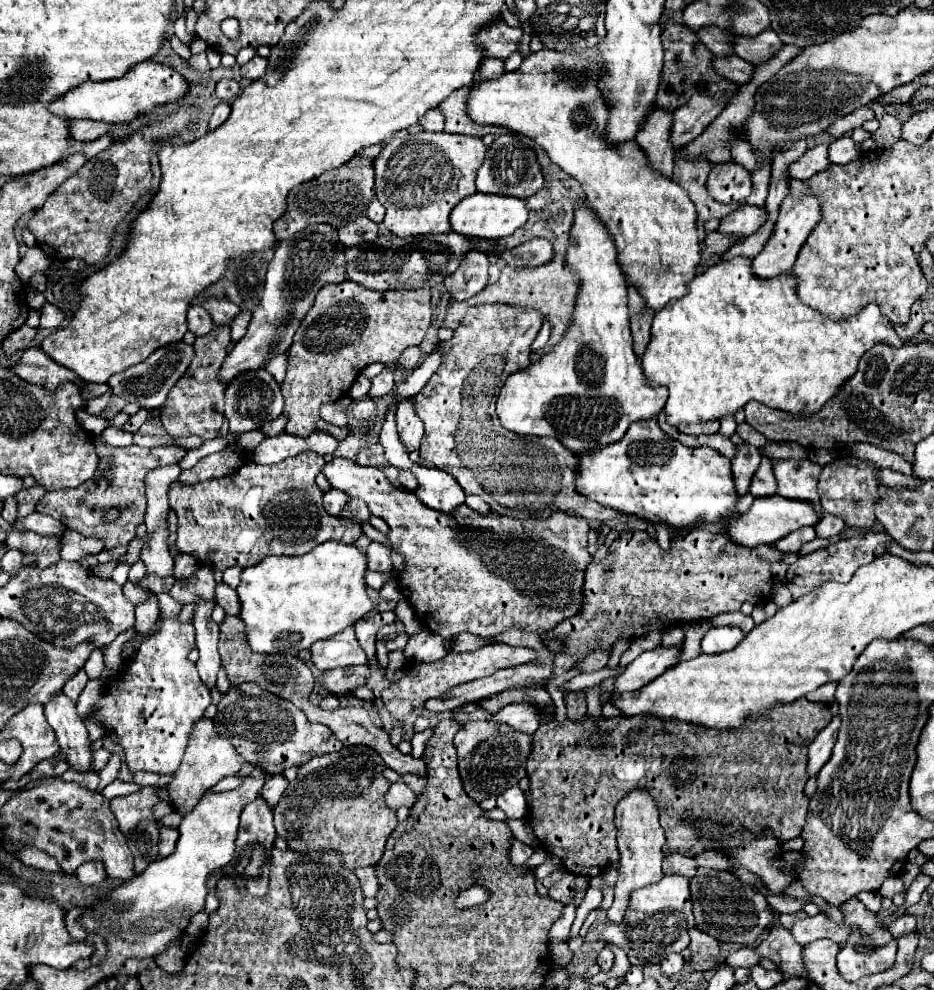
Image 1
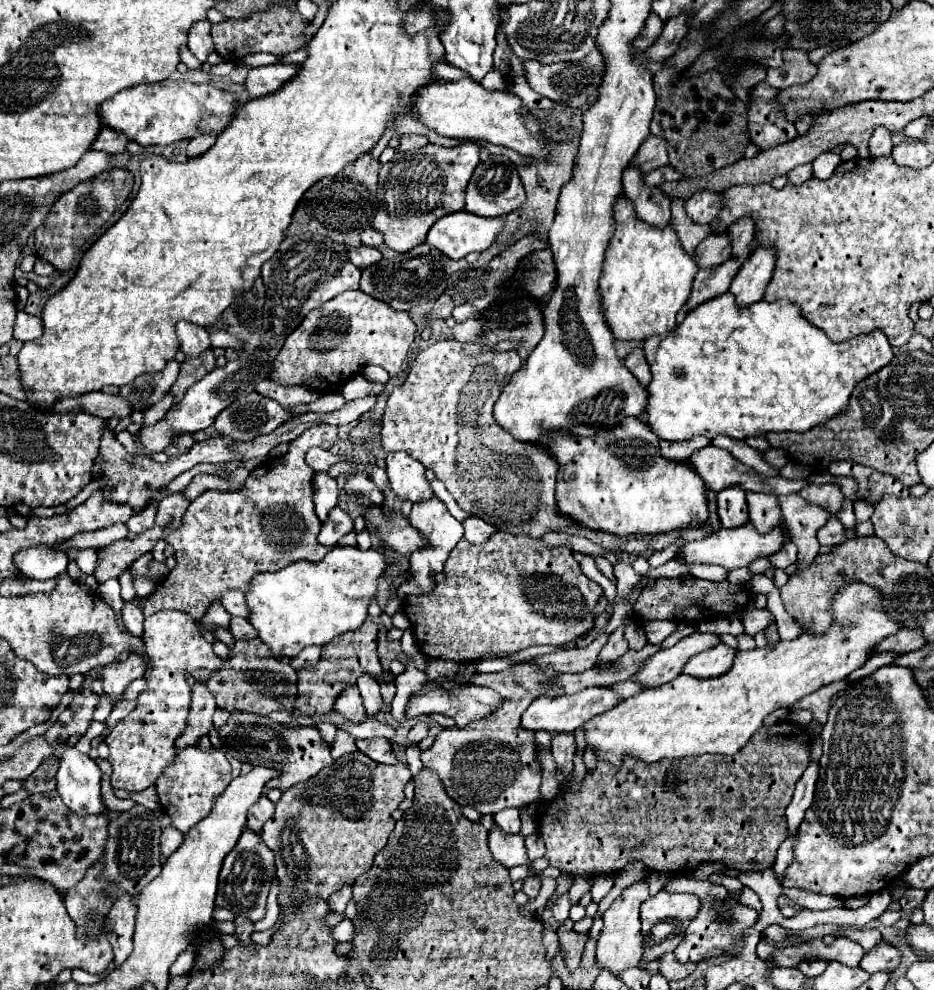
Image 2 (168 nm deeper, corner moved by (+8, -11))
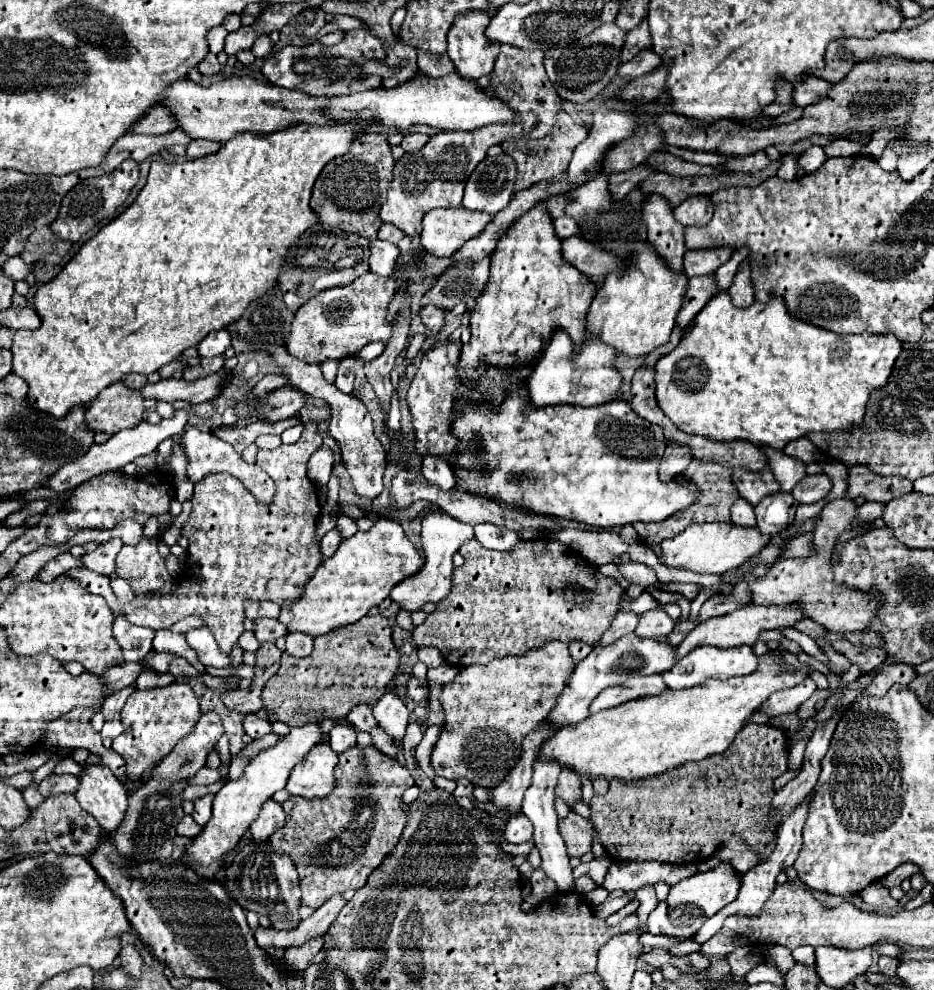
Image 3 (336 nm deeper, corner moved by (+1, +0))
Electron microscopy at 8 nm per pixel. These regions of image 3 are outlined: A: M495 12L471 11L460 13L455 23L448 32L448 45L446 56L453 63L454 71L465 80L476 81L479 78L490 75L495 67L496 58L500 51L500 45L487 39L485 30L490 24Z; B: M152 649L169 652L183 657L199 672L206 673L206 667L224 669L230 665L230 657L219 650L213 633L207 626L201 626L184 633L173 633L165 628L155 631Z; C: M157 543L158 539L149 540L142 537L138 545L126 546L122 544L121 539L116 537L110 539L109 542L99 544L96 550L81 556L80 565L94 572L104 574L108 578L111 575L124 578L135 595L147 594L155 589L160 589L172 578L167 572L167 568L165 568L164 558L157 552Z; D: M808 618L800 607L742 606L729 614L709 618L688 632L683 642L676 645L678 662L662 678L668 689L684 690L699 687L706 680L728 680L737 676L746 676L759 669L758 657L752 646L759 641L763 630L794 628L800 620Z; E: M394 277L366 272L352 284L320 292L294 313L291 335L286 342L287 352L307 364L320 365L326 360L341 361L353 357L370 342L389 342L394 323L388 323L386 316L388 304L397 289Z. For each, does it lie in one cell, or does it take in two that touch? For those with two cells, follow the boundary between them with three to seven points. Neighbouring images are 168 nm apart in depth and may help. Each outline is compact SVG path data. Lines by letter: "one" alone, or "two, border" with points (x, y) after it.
A: one
B: two, border (184, 634), (185, 641), (196, 652), (198, 659), (205, 667)
C: two, border (122, 544), (115, 557), (114, 574)
D: two, border (751, 646), (748, 644), (735, 647), (698, 645), (678, 659)
E: one

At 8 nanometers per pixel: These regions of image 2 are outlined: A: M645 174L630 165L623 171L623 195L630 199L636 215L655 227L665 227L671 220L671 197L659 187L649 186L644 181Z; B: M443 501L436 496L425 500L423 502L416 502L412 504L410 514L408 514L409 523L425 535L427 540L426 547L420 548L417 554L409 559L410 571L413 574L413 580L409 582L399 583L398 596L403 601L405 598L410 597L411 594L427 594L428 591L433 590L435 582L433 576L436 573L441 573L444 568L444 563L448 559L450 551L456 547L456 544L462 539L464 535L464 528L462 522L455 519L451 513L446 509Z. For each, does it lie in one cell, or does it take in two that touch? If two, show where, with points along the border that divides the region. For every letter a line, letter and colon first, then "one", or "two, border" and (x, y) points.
A: one
B: one

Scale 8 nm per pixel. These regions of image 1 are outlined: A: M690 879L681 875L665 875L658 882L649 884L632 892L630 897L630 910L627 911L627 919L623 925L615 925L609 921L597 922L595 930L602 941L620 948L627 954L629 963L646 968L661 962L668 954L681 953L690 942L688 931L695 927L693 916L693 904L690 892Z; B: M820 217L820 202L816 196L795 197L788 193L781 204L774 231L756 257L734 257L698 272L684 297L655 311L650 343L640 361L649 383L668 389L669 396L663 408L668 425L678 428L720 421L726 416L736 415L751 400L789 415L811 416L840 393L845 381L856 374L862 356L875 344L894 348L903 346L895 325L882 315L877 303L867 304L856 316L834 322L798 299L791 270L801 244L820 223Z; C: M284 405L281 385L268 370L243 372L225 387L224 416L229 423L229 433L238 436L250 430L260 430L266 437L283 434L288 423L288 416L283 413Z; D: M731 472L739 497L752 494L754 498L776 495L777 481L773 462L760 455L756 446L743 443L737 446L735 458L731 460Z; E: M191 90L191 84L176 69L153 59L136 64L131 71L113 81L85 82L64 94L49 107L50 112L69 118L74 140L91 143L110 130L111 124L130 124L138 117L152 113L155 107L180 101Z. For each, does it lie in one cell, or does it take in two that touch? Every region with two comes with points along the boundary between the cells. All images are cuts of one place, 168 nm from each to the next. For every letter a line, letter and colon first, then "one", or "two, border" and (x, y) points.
A: one
B: two, border (752, 259), (751, 271), (761, 279), (769, 279), (780, 273), (790, 273)
C: two, border (283, 413), (264, 423), (259, 429)
D: two, border (763, 457), (759, 461), (750, 480), (749, 491)
E: two, border (69, 119), (89, 118), (107, 121), (110, 124)

